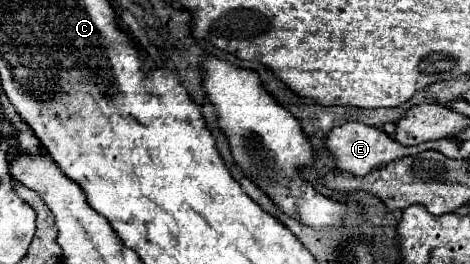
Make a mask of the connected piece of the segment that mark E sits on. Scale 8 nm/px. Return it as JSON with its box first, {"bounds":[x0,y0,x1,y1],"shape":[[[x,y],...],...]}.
{"bounds":[325,122,411,176],"shape":[[[347,122],[347,124],[339,126],[339,128],[333,128],[327,134],[325,148],[333,156],[333,166],[337,170],[351,172],[355,176],[365,176],[365,174],[369,174],[369,172],[373,172],[377,168],[383,168],[391,160],[397,160],[397,158],[403,158],[403,156],[411,154],[407,146],[401,146],[399,142],[393,142],[391,136],[387,136],[381,128],[359,124],[359,122]]]}

